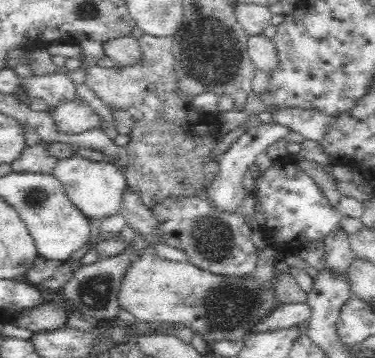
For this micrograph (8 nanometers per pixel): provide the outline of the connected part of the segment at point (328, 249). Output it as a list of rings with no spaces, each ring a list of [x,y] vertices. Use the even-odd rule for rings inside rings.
[[[341,226],[332,229],[325,240],[325,265],[337,272],[347,273],[350,261],[355,258],[350,246],[350,237]]]

